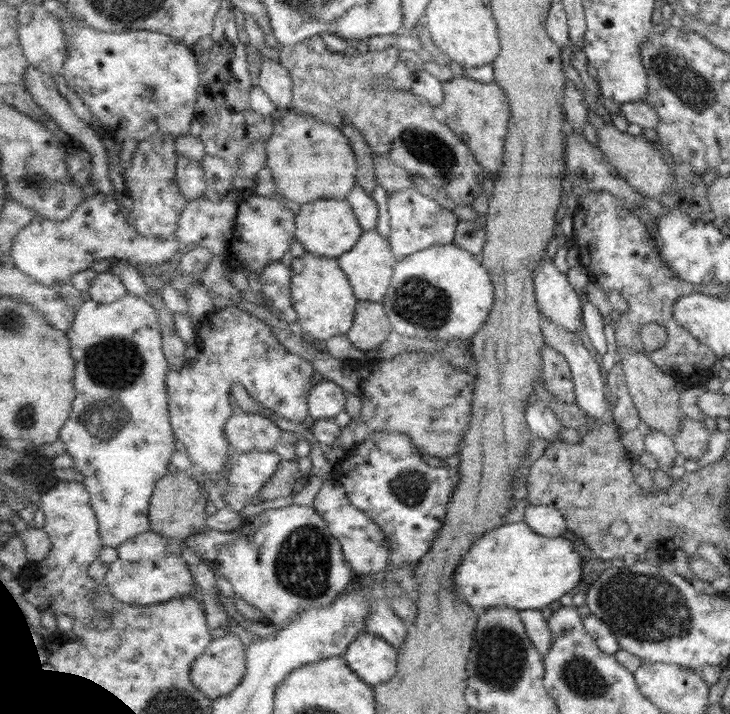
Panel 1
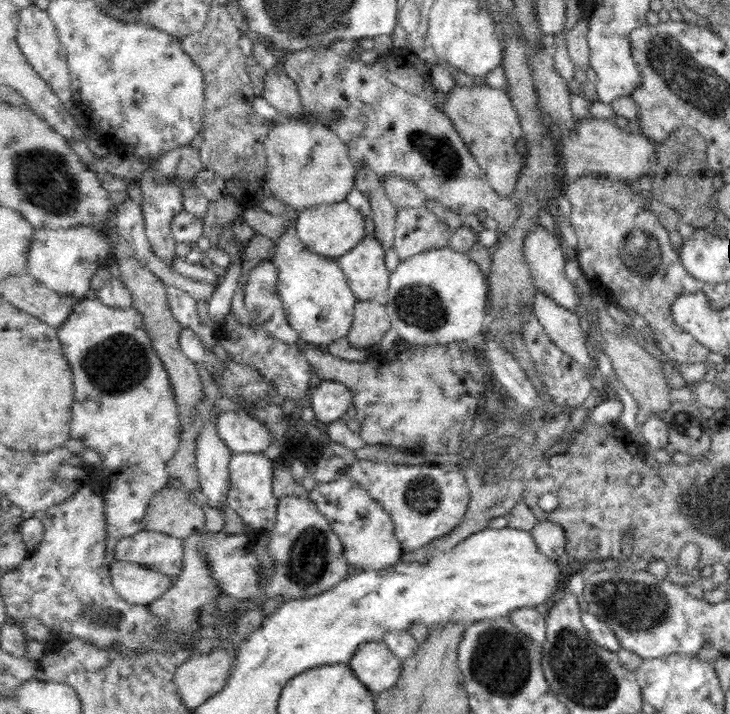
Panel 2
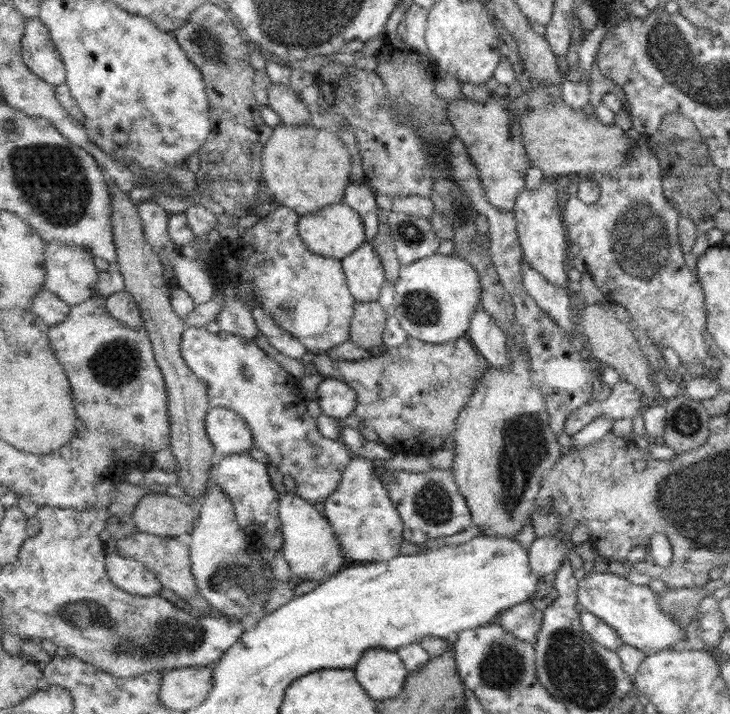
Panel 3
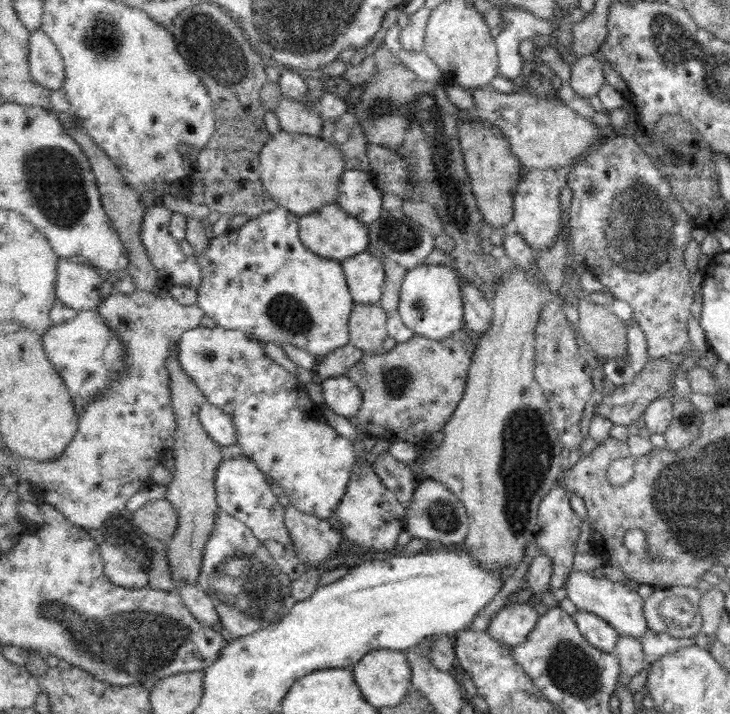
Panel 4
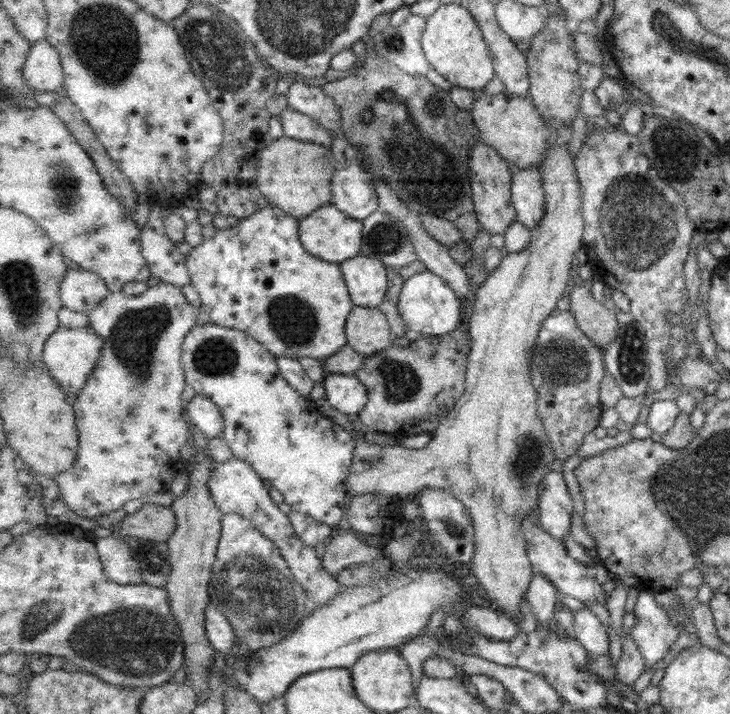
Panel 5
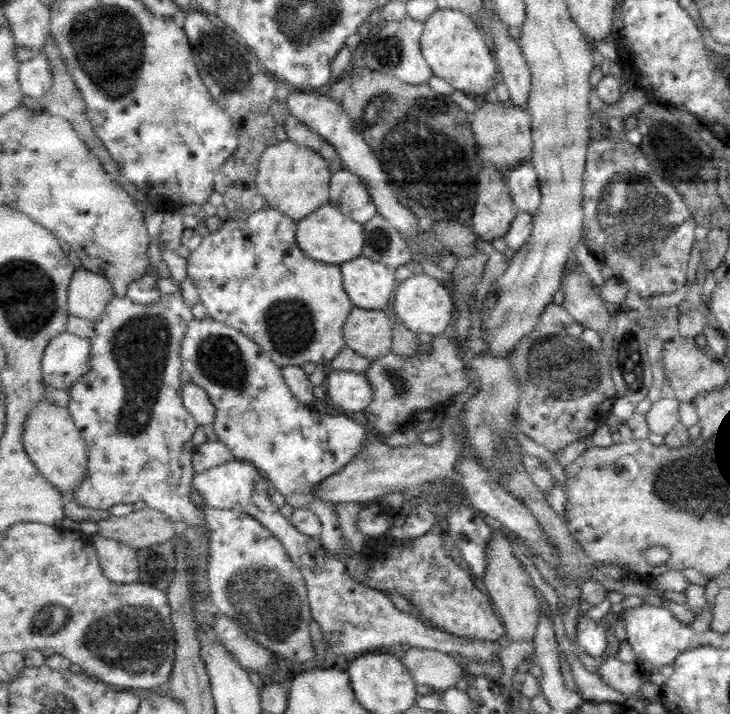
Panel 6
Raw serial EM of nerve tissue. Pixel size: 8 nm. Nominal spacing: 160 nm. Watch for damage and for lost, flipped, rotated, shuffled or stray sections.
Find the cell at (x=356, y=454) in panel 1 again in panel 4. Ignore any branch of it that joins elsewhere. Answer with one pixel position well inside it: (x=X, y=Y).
(x=435, y=513)

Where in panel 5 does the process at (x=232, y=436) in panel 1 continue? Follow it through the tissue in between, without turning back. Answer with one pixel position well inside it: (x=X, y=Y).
(x=207, y=418)

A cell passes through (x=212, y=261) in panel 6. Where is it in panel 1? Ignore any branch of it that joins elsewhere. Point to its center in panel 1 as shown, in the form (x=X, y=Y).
(x=327, y=305)

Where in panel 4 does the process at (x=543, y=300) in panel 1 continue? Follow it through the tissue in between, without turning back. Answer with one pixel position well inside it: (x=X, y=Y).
(x=538, y=215)

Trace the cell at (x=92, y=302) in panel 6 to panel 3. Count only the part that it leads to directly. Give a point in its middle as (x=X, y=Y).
(x=71, y=273)

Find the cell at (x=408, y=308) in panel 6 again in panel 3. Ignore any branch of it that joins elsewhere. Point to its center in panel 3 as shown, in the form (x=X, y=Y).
(x=436, y=299)

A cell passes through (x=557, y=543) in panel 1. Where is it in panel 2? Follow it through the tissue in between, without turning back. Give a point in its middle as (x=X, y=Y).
(x=492, y=573)

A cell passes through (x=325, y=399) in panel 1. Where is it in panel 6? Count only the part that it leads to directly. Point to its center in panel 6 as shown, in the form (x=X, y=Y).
(x=351, y=391)

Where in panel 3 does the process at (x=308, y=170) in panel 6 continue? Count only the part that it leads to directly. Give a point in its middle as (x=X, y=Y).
(x=310, y=169)

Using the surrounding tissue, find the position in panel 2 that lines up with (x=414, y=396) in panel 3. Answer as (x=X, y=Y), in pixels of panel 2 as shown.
(x=414, y=396)

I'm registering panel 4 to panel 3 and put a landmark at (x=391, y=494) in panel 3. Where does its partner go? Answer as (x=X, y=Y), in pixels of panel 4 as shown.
(x=391, y=494)

